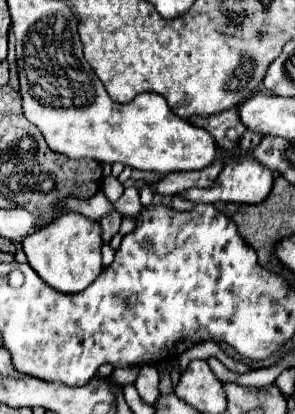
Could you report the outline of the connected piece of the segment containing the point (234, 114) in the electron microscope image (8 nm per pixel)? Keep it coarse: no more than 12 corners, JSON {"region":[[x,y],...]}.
{"region":[[237,108],[193,116],[223,150],[235,150],[247,130]]}

